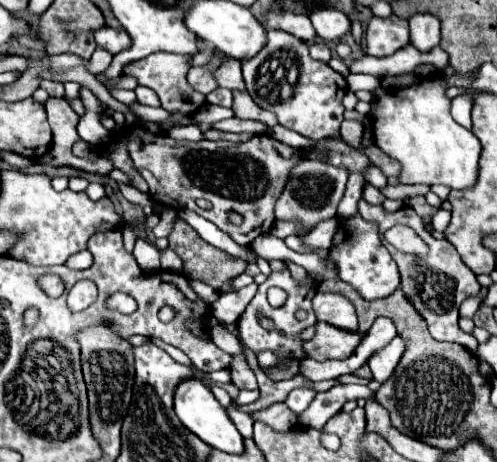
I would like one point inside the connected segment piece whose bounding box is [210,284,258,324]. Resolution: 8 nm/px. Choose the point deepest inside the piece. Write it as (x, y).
(228, 307)

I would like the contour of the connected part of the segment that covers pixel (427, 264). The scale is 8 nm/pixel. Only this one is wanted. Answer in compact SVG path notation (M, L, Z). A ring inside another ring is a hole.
M360 200L358 202L358 212L364 220L370 220L370 222L378 222L380 224L380 238L384 240L384 232L390 228L390 226L396 226L396 224L404 224L404 226L410 226L426 244L428 244L428 254L424 258L418 258L414 254L406 254L406 252L400 252L398 248L390 246L386 240L384 240L384 246L388 248L390 256L394 258L394 262L398 264L398 272L400 272L400 288L404 292L404 296L410 300L410 304L416 308L416 312L426 320L428 324L428 332L434 340L446 340L446 342L456 342L456 344L462 344L464 348L476 352L476 338L462 332L460 326L458 326L458 308L462 304L464 298L468 296L476 296L480 292L480 284L476 280L476 274L460 260L460 256L456 254L456 248L448 242L448 240L438 240L434 236L430 236L424 228L422 228L422 218L410 208L410 206L402 206L400 210L396 212L386 212L384 206L374 206L374 204L368 204L366 200Z

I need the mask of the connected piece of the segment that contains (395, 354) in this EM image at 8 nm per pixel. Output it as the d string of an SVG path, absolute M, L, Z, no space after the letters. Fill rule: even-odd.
M394 336L384 348L380 348L378 352L374 352L368 358L368 368L372 372L372 378L376 382L386 382L392 374L392 370L396 368L400 354L404 352L404 340L400 336Z

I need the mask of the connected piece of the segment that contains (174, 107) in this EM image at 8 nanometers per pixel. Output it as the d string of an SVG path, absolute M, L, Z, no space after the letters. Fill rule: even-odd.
M156 52L156 54L150 54L148 58L142 58L138 62L132 62L128 66L124 66L124 74L134 76L138 86L146 86L146 88L154 90L166 112L170 112L170 114L178 112L182 116L194 116L206 104L206 96L196 92L192 86L188 86L186 74L190 70L190 60L192 60L192 56L188 56L188 54Z

